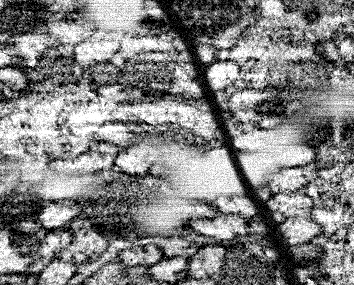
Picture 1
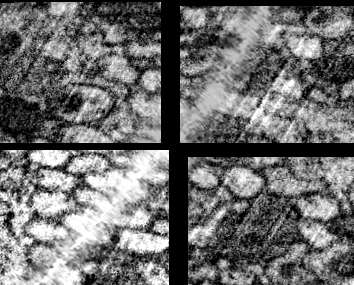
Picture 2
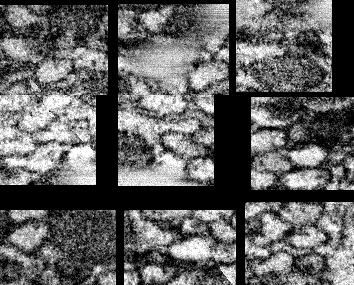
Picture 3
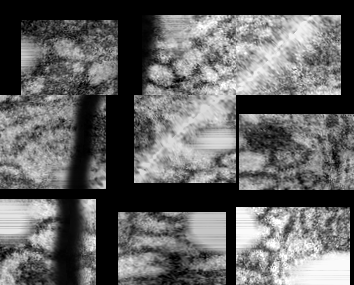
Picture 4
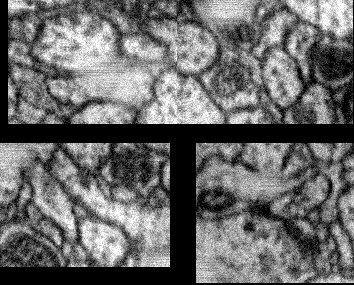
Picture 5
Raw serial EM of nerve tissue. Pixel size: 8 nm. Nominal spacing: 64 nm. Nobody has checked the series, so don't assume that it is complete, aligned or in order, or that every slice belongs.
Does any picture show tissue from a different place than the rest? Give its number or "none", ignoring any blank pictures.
5

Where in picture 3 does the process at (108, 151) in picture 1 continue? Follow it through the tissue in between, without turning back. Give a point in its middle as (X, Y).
(48, 157)

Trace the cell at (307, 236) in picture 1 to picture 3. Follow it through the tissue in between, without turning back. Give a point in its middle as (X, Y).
(308, 238)

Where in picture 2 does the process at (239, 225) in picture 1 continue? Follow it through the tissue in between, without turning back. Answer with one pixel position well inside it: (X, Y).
(139, 243)

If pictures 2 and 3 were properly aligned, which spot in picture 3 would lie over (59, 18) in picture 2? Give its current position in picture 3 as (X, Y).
(260, 17)

